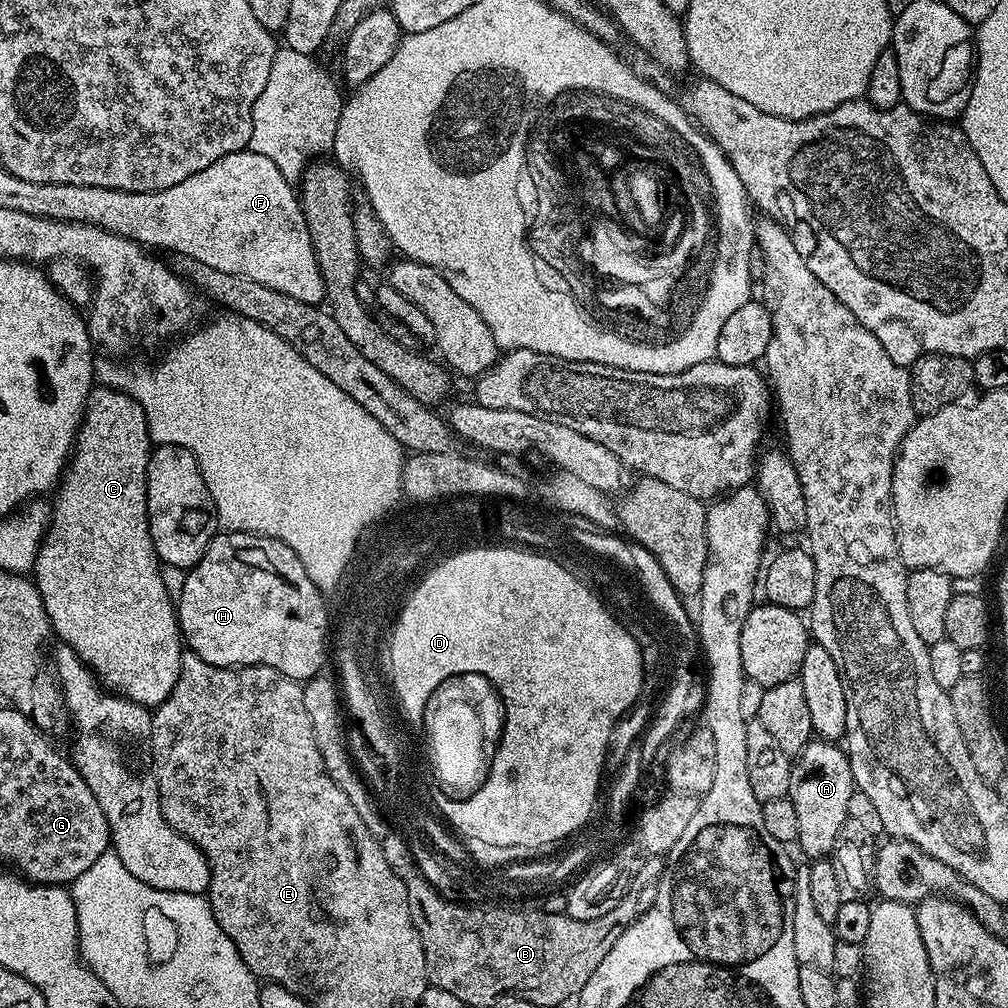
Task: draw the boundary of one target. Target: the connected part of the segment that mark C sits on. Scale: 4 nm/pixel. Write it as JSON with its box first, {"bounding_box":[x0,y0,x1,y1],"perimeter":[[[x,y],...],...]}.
{"bounding_box":[34,386,182,710],"perimeter":[[[96,386],[93,387],[92,393],[88,396],[88,406],[84,410],[84,421],[80,423],[80,428],[76,432],[76,443],[73,447],[71,457],[68,461],[67,468],[64,469],[64,474],[60,478],[58,487],[55,489],[54,497],[51,501],[52,514],[50,517],[50,523],[48,526],[48,531],[45,532],[43,541],[36,555],[36,567],[34,569],[34,583],[36,589],[40,591],[40,597],[44,603],[44,609],[48,615],[48,620],[52,624],[52,631],[58,637],[59,643],[68,644],[73,650],[74,654],[78,654],[78,658],[82,658],[82,662],[91,668],[93,674],[96,675],[97,680],[100,681],[101,685],[107,691],[118,695],[125,696],[127,700],[132,700],[135,704],[143,704],[145,708],[149,710],[154,710],[161,704],[164,699],[170,694],[170,690],[174,690],[174,682],[178,682],[178,674],[180,673],[180,658],[182,655],[182,637],[180,634],[180,622],[176,619],[176,606],[174,603],[174,596],[168,593],[168,584],[164,581],[164,576],[160,571],[162,571],[162,565],[160,559],[156,556],[156,551],[154,550],[154,542],[150,538],[150,526],[148,525],[148,503],[146,502],[146,478],[148,477],[148,463],[152,457],[153,442],[148,433],[148,427],[146,426],[146,414],[142,410],[142,406],[138,406],[138,402],[134,398],[130,398],[130,394],[125,392],[120,392],[117,388],[109,388],[107,386]]]}

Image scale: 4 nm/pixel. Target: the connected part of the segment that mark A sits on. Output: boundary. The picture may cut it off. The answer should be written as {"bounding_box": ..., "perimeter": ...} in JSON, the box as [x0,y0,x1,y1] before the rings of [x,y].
{"bounding_box":[787,738,853,858],"perimeter":[[[813,738],[793,759],[787,797],[794,802],[794,810],[798,814],[796,844],[808,858],[824,858],[831,853],[838,830],[842,830],[842,822],[848,820],[853,791],[848,753],[839,743]]]}

